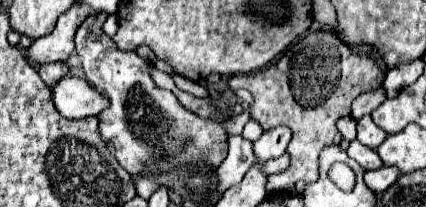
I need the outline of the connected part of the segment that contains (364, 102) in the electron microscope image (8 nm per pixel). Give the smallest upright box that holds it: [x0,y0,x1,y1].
[351,87,385,121]

